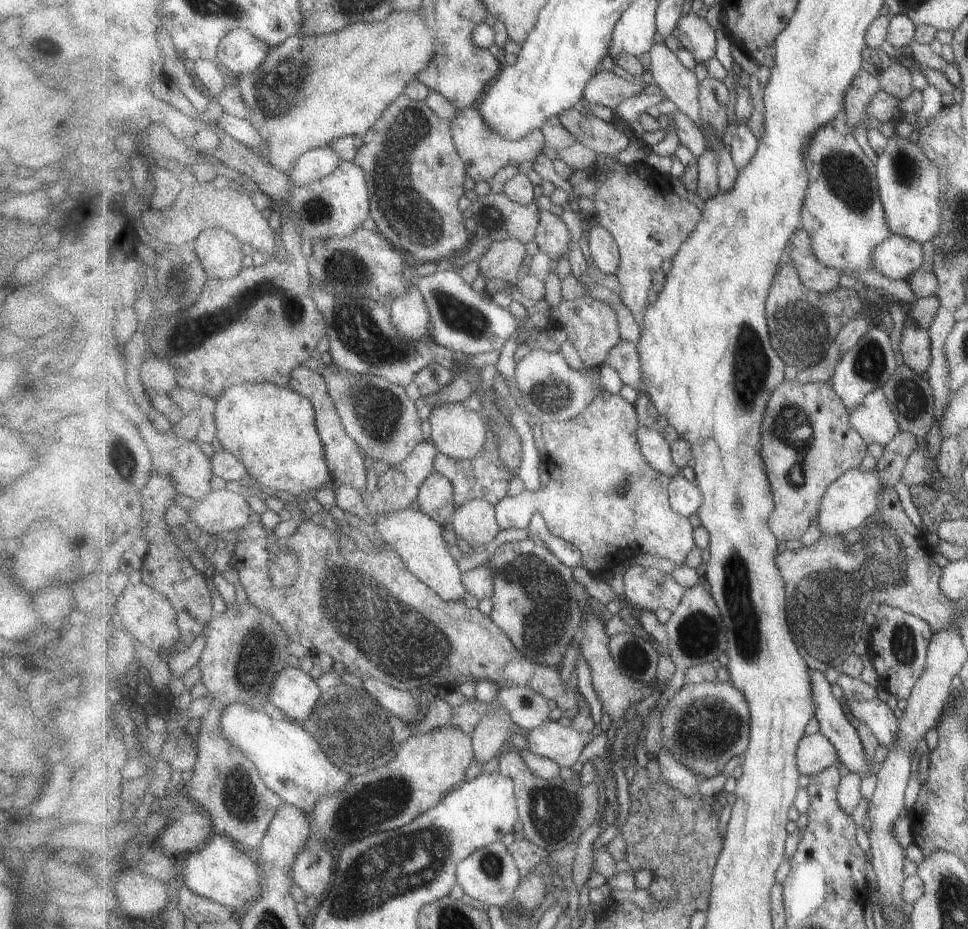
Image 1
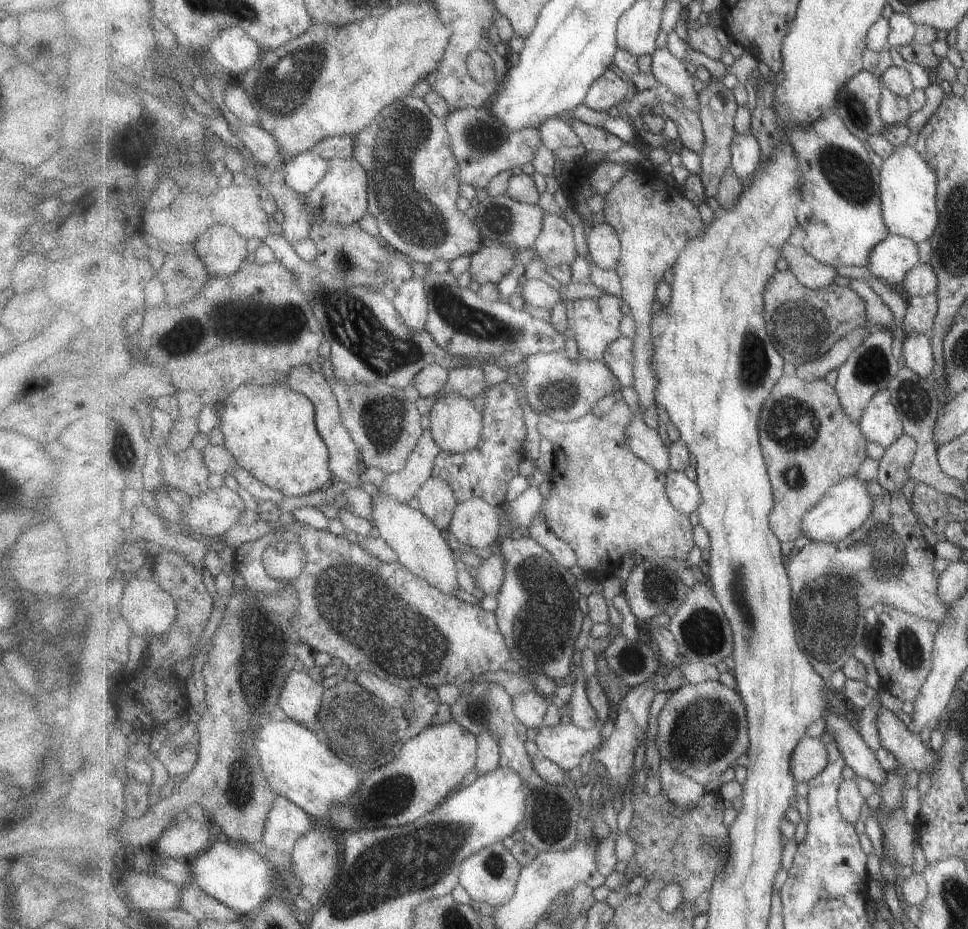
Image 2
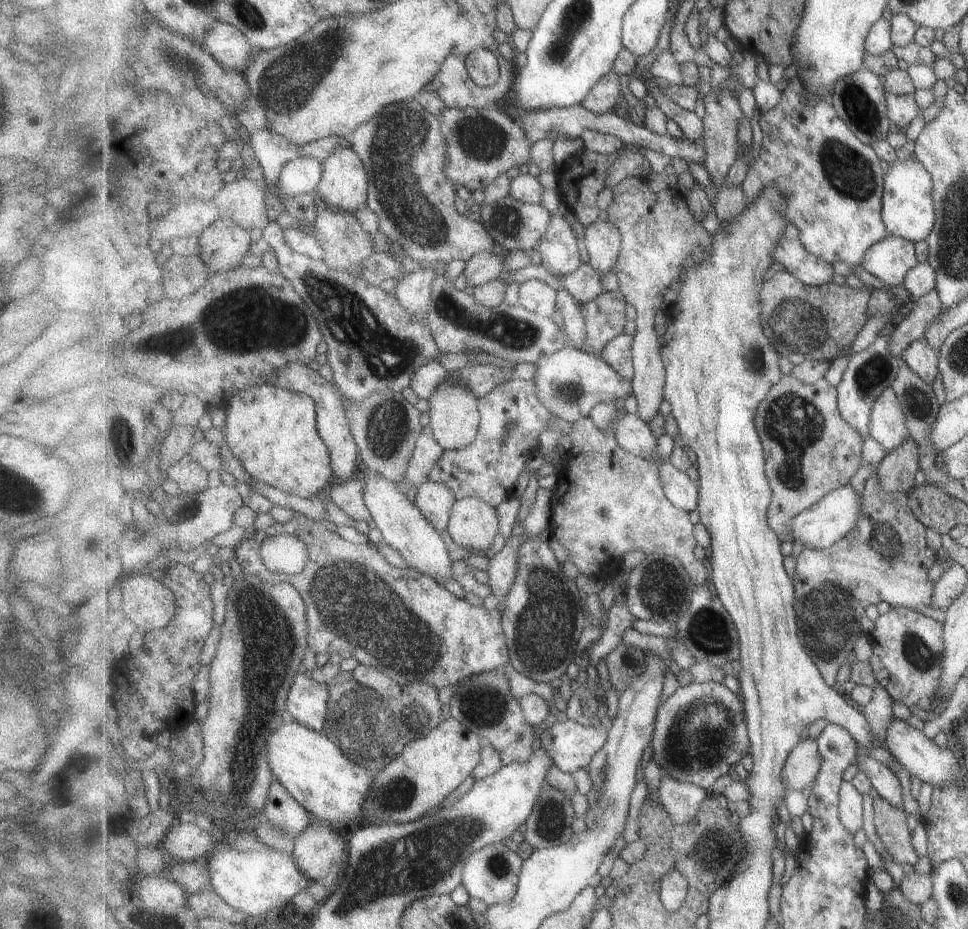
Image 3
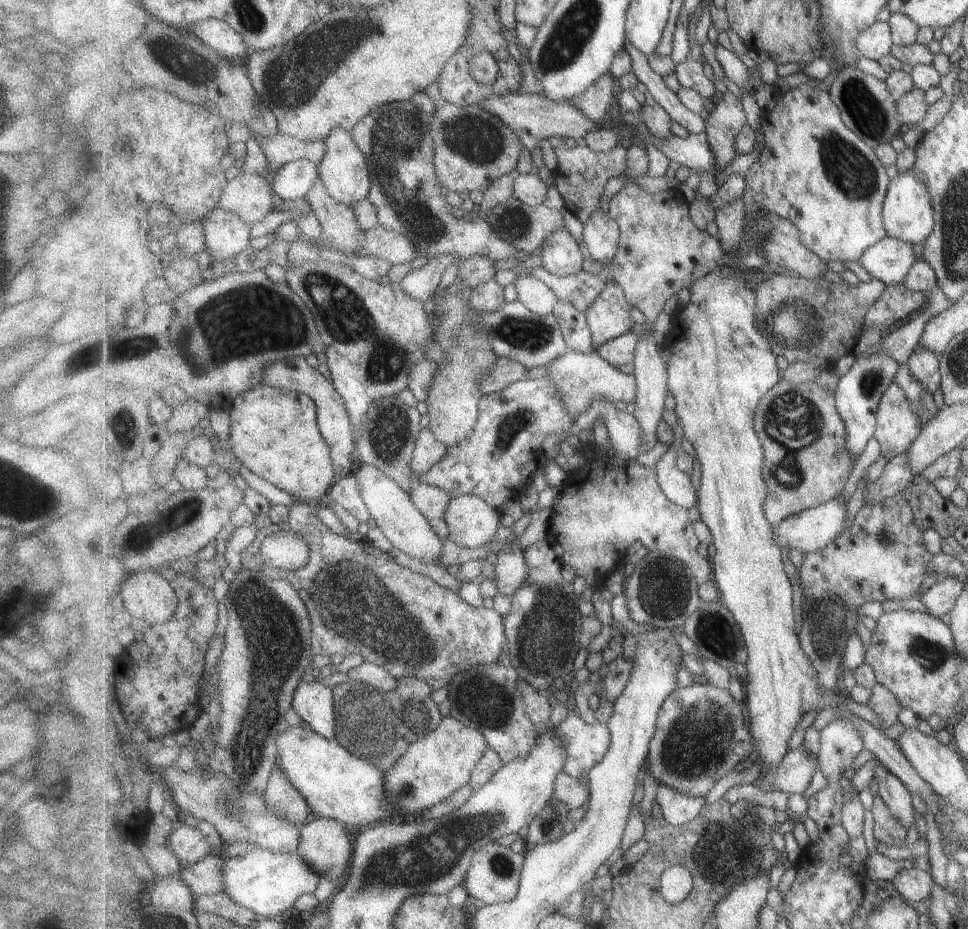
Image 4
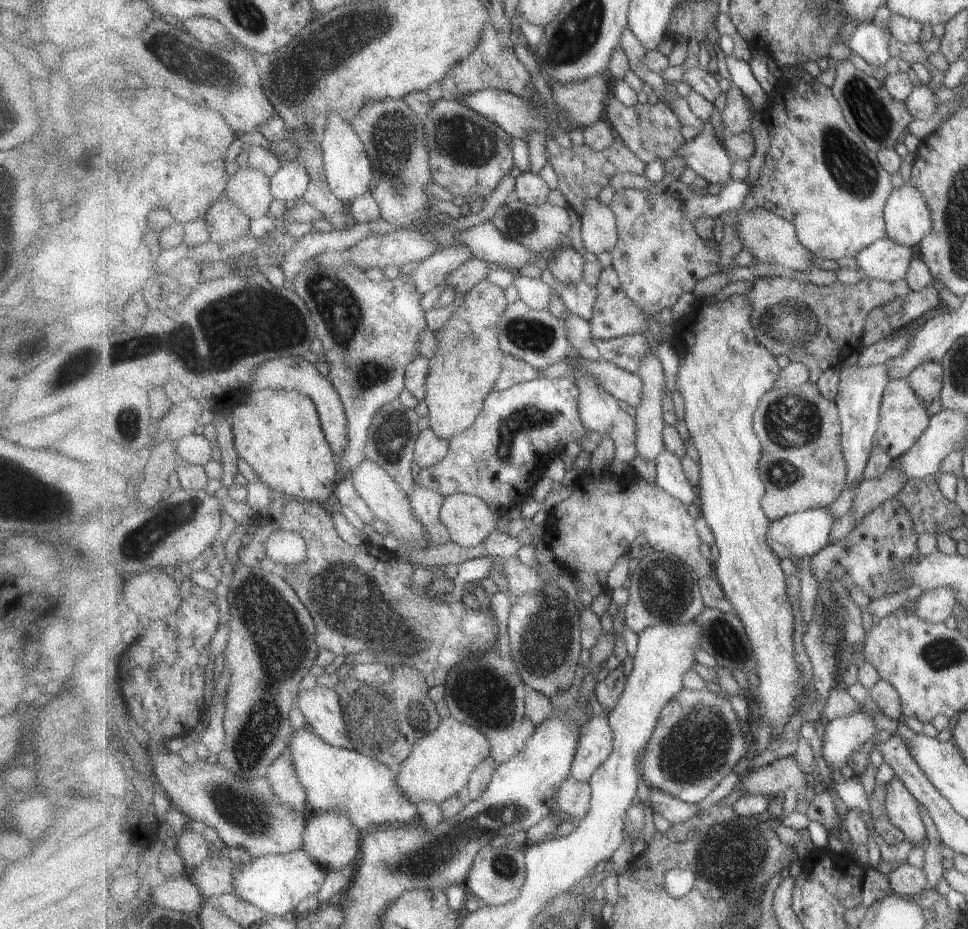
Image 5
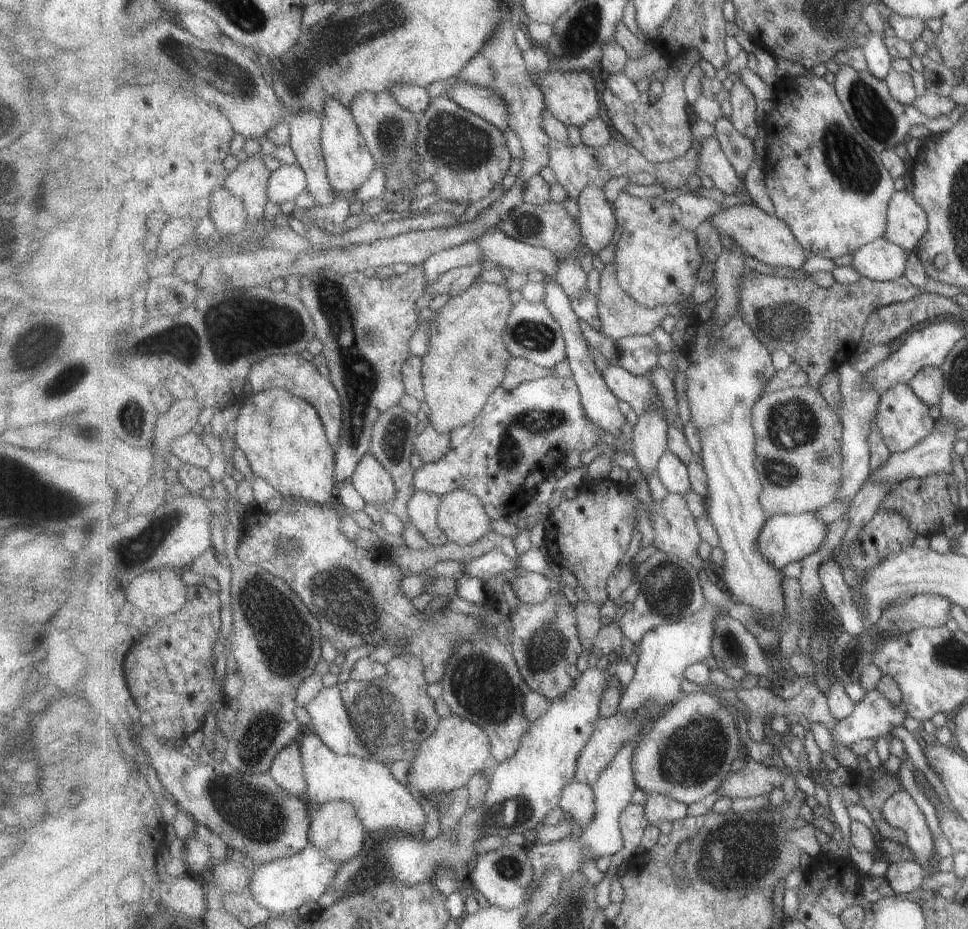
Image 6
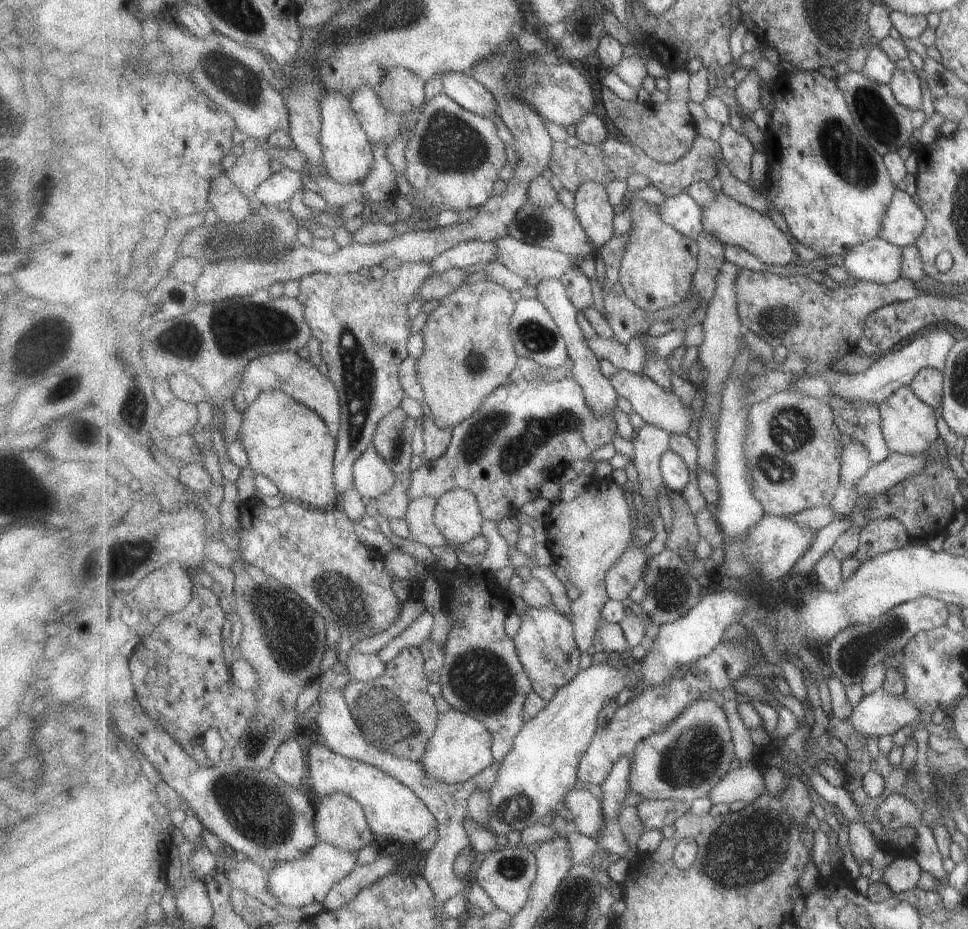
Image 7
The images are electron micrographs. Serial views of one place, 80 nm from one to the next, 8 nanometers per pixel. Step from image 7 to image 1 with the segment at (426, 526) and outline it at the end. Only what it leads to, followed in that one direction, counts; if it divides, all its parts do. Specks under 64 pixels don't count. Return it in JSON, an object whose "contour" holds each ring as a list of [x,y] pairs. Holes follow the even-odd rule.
{"contour":[[[433,472],[423,482],[417,501],[419,510],[442,526],[451,522],[451,517],[456,512],[453,484],[449,478],[437,472]]]}

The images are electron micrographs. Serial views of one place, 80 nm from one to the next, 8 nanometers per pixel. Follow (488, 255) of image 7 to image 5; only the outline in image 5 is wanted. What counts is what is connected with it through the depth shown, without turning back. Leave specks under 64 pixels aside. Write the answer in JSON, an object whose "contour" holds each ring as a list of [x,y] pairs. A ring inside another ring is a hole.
{"contour":[[[466,246],[445,247],[426,258],[422,263],[418,263],[410,277],[422,294],[425,294],[433,290],[435,286],[439,286],[451,272],[471,258],[473,258],[473,253]]]}

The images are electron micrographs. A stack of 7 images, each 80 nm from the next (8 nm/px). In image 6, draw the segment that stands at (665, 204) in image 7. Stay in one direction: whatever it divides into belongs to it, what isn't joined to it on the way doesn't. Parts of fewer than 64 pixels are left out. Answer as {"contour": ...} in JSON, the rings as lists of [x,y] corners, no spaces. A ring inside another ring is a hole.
{"contour":[[[686,193],[672,201],[672,211],[680,226],[683,225],[686,229],[696,232],[700,224],[710,220],[719,211],[724,211],[724,208],[751,202],[748,194],[745,193],[743,195],[725,195],[722,202],[698,194]]]}

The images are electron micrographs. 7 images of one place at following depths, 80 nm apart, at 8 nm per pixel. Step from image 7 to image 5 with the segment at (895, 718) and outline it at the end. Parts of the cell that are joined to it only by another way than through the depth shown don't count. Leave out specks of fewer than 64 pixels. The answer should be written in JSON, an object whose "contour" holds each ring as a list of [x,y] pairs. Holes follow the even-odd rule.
{"contour":[[[869,697],[861,712],[832,720],[826,726],[821,737],[822,756],[829,768],[843,768],[849,762],[849,756],[857,752],[867,740],[877,737],[881,730],[874,714],[882,712],[880,706]]]}

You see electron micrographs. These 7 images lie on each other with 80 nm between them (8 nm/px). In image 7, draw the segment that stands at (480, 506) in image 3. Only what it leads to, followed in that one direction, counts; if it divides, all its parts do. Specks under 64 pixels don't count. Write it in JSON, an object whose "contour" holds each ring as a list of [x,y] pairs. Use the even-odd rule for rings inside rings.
{"contour":[[[456,488],[437,499],[434,521],[451,546],[460,546],[479,536],[484,519],[471,491]]]}

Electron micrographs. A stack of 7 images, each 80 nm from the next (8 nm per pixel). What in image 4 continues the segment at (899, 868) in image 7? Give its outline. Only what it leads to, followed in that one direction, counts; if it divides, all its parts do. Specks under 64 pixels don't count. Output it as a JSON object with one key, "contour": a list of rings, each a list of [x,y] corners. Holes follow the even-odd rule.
{"contour":[[[918,867],[903,869],[892,882],[899,896],[909,903],[929,897],[933,890],[933,876]]]}

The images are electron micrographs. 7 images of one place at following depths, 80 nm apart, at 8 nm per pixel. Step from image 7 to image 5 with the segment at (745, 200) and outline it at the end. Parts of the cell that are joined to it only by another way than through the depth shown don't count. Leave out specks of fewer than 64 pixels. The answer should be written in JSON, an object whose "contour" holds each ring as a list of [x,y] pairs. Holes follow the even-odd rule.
{"contour":[[[704,122],[704,129],[684,144],[677,157],[683,157],[688,166],[708,183],[724,187],[731,180],[731,164],[734,160],[717,138],[711,122]]]}

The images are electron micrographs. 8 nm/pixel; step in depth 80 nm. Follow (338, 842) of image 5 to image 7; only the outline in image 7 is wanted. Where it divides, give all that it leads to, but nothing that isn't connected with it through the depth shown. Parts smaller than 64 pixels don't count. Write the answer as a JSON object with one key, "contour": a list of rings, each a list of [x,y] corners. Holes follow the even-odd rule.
{"contour":[[[336,792],[321,798],[316,808],[316,831],[320,842],[335,845],[340,849],[358,851],[368,844],[380,844],[368,823],[364,808],[344,792]]]}

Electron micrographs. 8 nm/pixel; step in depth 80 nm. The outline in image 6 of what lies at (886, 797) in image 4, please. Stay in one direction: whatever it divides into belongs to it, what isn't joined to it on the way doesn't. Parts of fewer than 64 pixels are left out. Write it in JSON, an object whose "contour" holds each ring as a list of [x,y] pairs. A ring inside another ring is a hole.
{"contour":[[[904,788],[899,789],[884,802],[881,814],[890,825],[908,834],[906,844],[912,850],[913,858],[928,872],[935,854],[935,840],[925,814],[913,796]]]}

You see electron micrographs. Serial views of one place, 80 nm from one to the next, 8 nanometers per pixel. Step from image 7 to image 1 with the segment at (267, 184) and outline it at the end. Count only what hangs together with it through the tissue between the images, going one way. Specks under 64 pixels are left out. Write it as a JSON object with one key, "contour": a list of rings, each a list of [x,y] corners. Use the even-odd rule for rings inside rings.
{"contour":[[[329,145],[317,147],[301,156],[288,175],[293,185],[303,187],[324,179],[341,164],[343,164],[341,156]]]}

